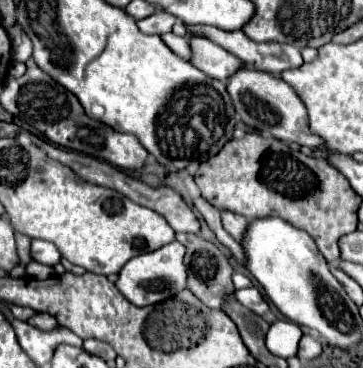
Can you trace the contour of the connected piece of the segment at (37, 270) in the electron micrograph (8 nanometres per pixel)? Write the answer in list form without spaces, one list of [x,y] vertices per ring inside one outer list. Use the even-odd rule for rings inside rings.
[[[32,259],[24,269],[26,269],[26,275],[30,275],[30,277],[34,277],[34,279],[48,279],[48,277],[54,273],[52,267],[42,265],[42,263],[34,261],[34,259]]]

